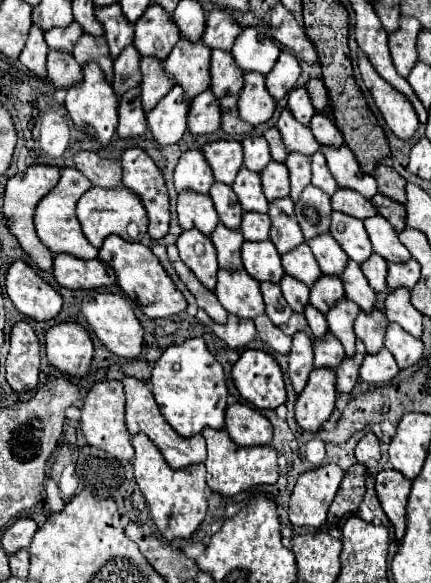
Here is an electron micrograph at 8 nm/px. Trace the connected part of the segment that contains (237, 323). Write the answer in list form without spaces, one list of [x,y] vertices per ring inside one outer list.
[[[203,310],[197,312],[197,320],[205,326],[209,326],[217,338],[221,338],[229,348],[237,350],[247,346],[255,338],[255,324],[251,320],[239,320],[237,316],[229,316],[227,324],[219,326],[215,324]]]

